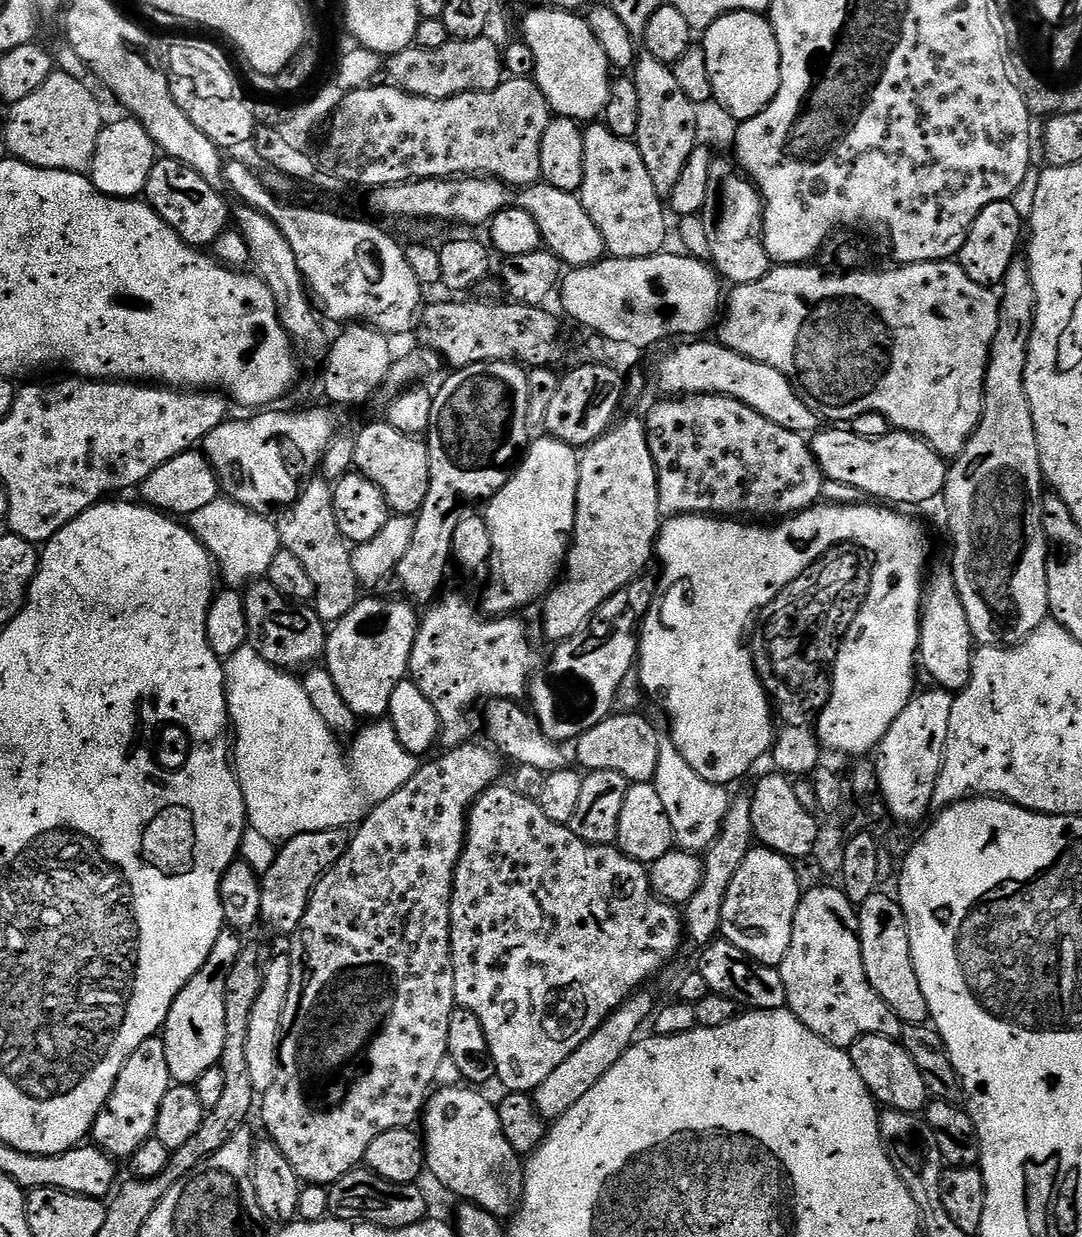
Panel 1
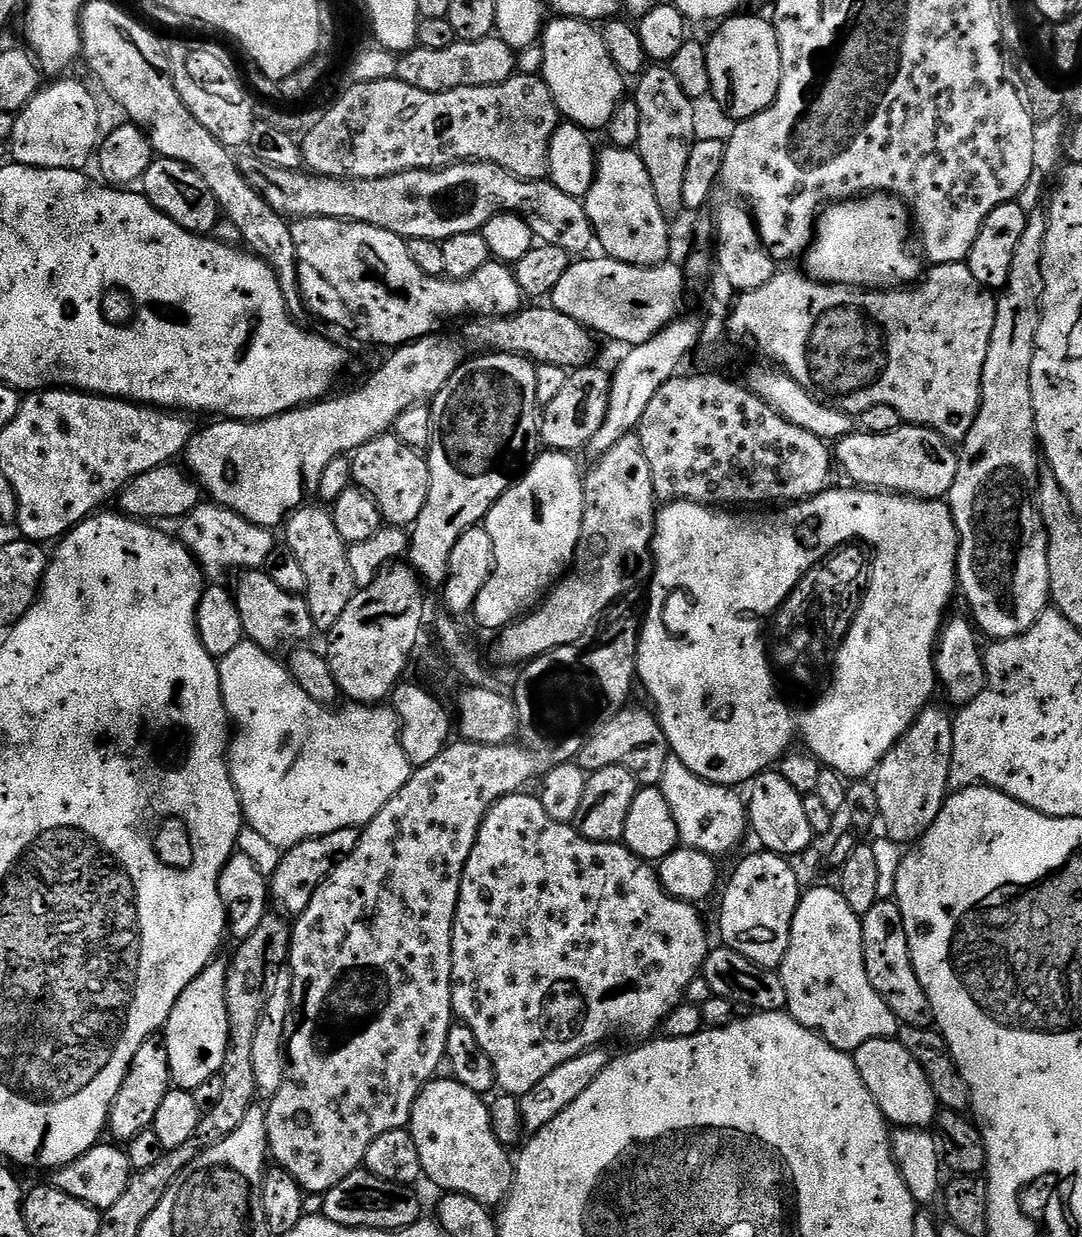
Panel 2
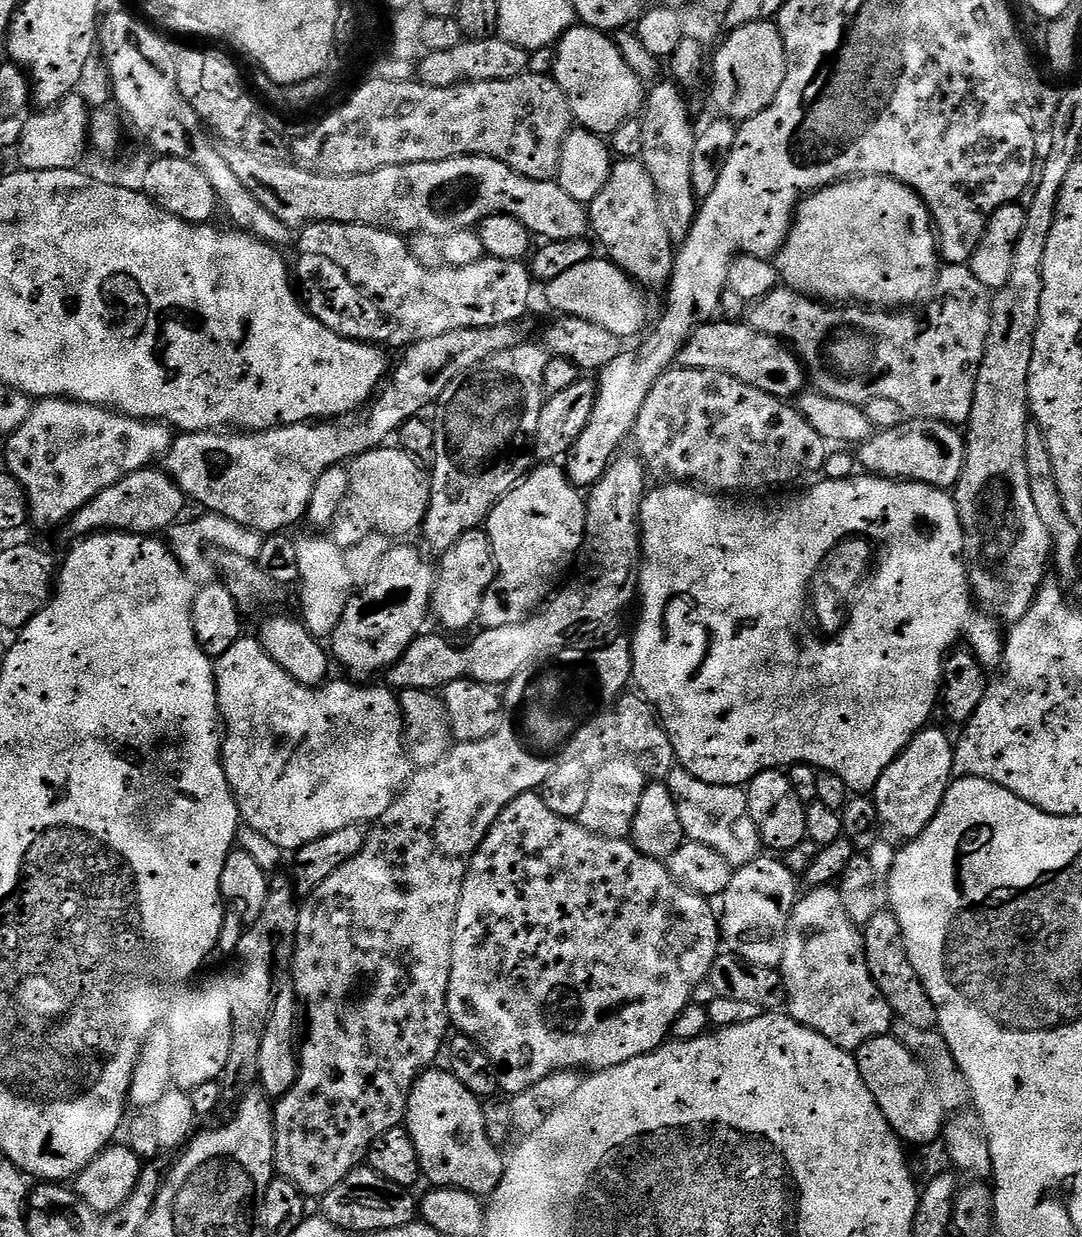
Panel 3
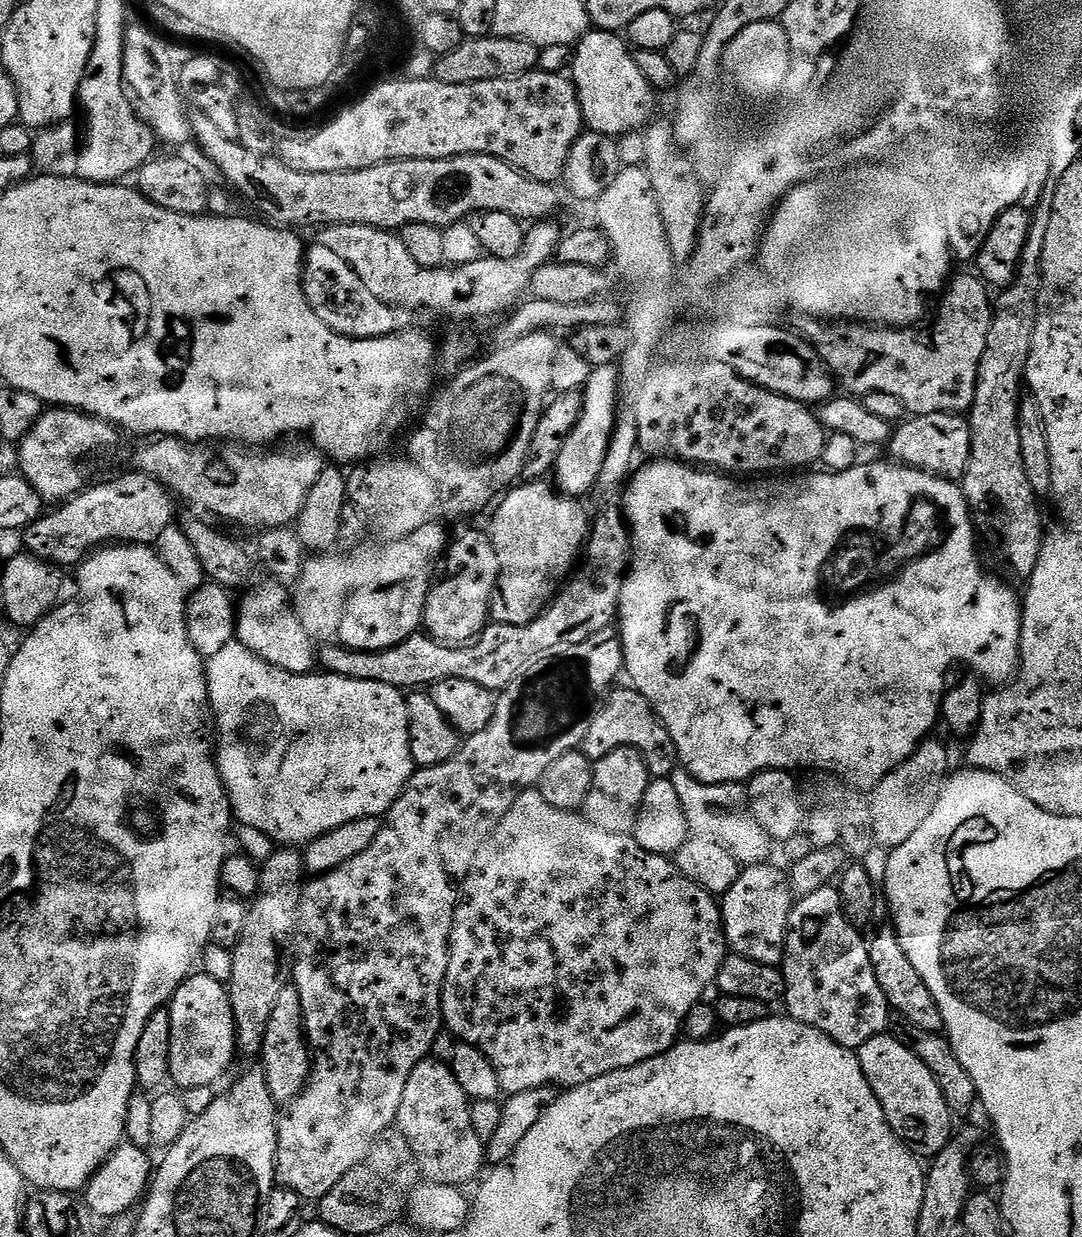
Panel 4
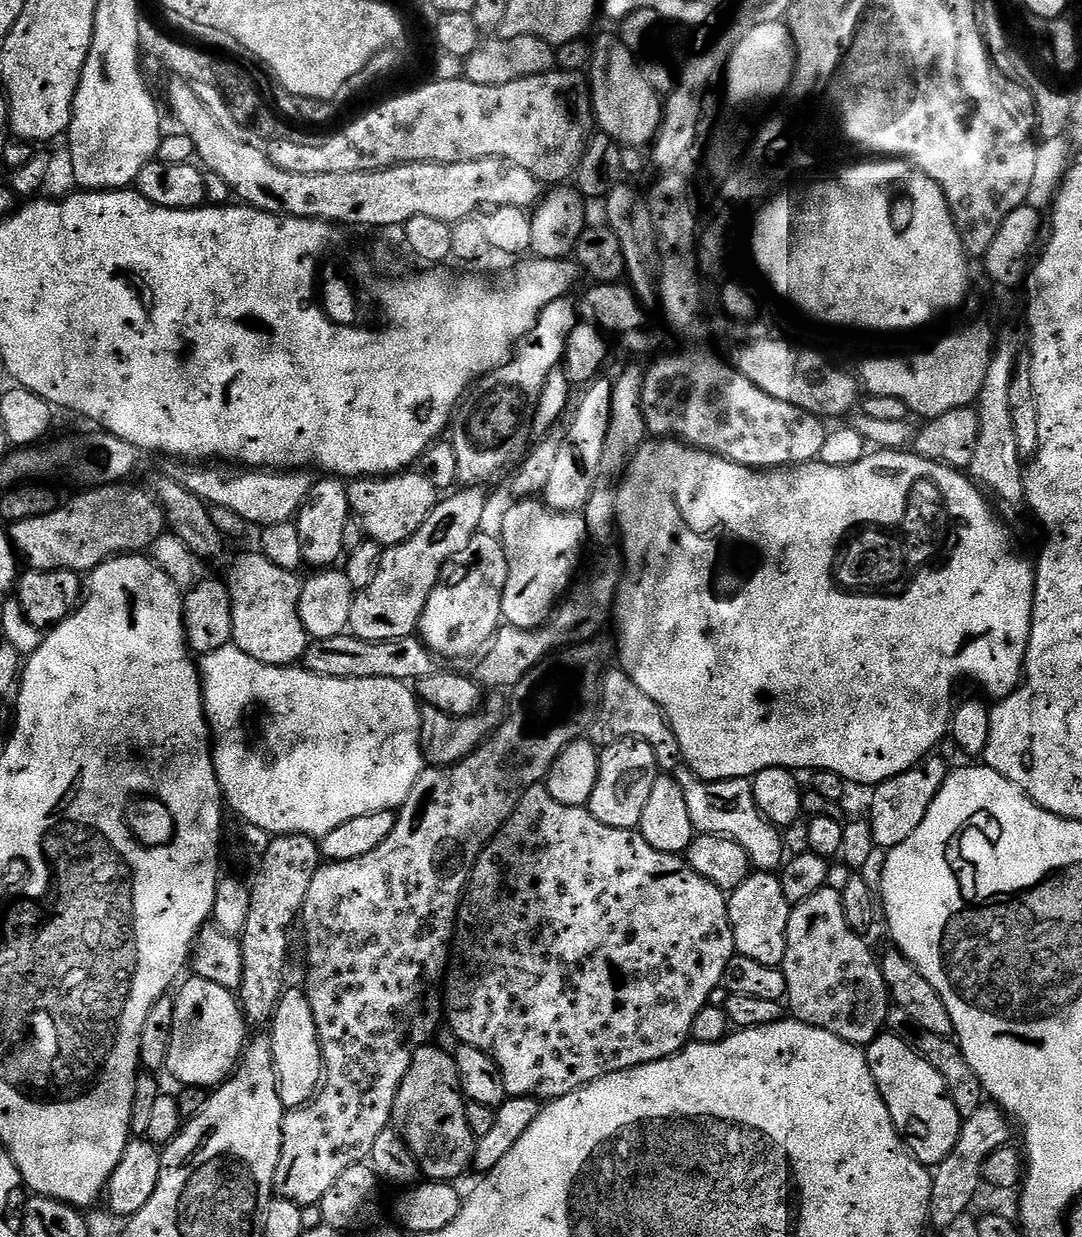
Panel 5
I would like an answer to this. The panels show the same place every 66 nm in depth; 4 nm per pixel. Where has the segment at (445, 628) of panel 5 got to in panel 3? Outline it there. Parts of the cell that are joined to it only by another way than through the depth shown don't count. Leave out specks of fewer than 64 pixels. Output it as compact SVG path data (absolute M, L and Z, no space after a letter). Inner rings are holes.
M487 531L468 532L439 557L436 584L432 588L431 615L449 633L460 632L477 623L482 598L496 577L496 559Z

